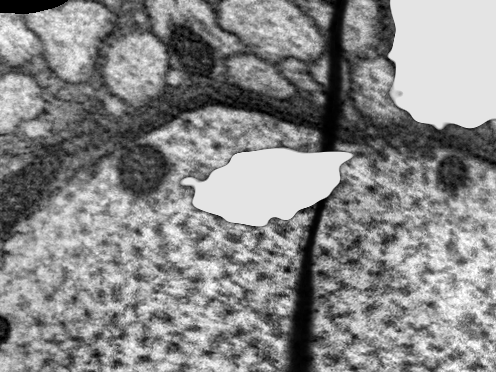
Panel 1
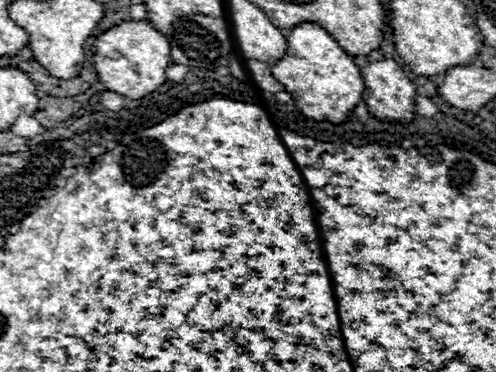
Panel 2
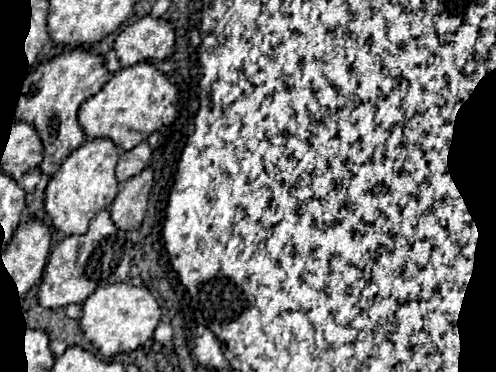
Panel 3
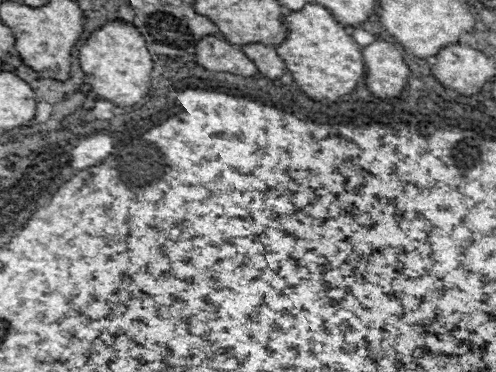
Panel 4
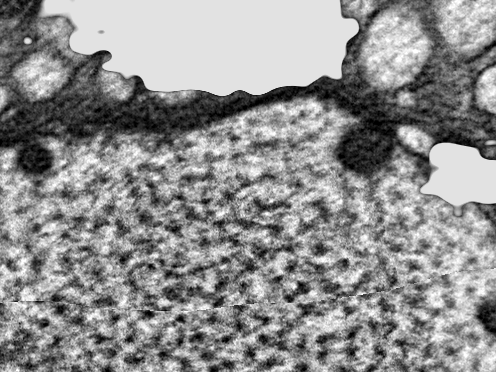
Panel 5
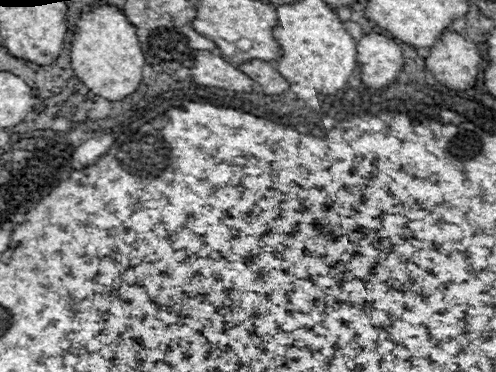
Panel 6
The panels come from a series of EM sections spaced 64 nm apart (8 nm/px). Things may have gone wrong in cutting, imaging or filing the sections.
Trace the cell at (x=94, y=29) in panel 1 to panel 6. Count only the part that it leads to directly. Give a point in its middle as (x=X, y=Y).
(x=36, y=31)

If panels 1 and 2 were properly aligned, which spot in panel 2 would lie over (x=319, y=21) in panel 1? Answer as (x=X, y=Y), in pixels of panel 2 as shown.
(x=284, y=23)

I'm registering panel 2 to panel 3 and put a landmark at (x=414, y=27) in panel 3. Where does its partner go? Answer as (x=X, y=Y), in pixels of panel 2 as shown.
(x=398, y=354)

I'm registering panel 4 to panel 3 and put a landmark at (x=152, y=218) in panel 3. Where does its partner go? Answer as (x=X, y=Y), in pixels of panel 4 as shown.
(x=212, y=80)

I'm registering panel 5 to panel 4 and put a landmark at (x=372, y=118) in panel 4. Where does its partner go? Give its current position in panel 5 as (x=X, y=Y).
(x=127, y=127)

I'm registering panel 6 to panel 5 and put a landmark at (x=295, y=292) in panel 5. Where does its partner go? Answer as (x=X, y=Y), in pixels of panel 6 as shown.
(x=211, y=304)

